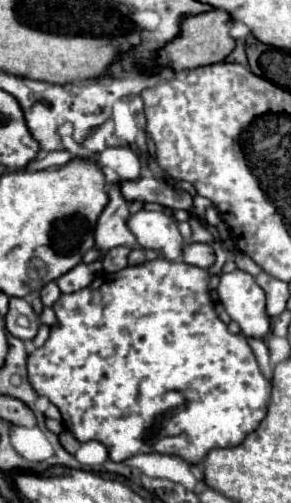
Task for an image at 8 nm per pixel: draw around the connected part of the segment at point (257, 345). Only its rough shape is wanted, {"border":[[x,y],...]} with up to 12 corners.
{"border":[[248,338],[262,374],[270,380],[270,354],[262,340]]}

